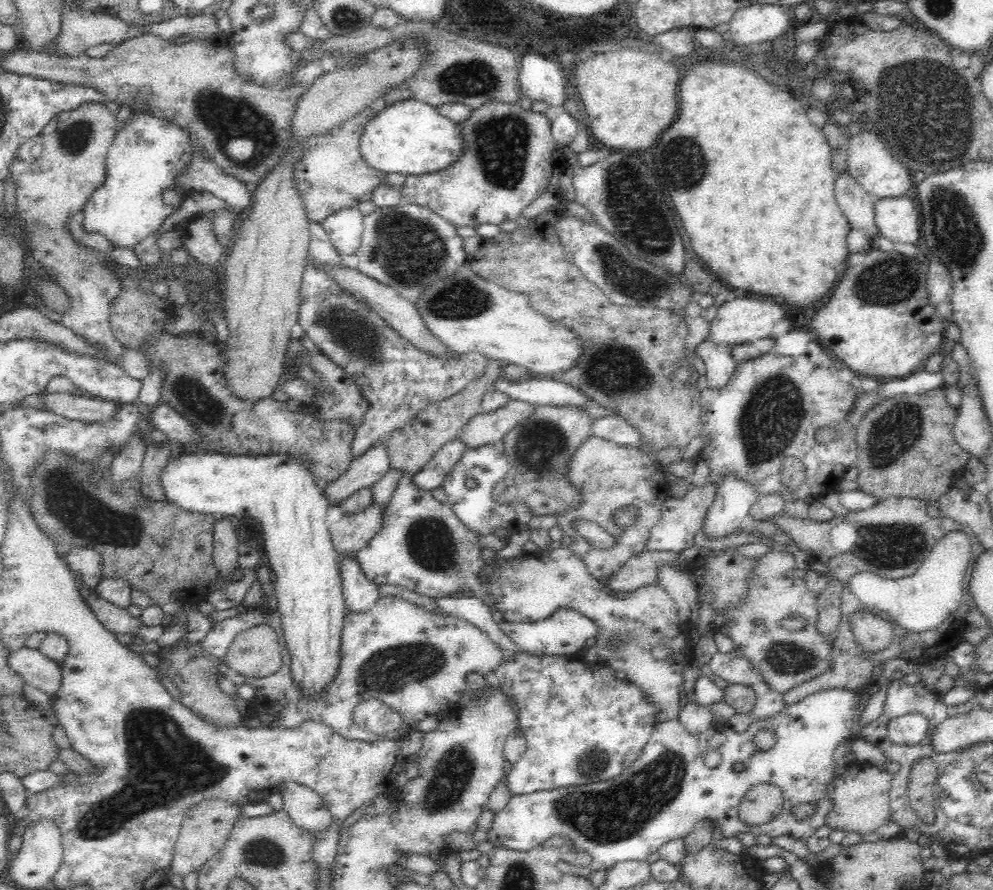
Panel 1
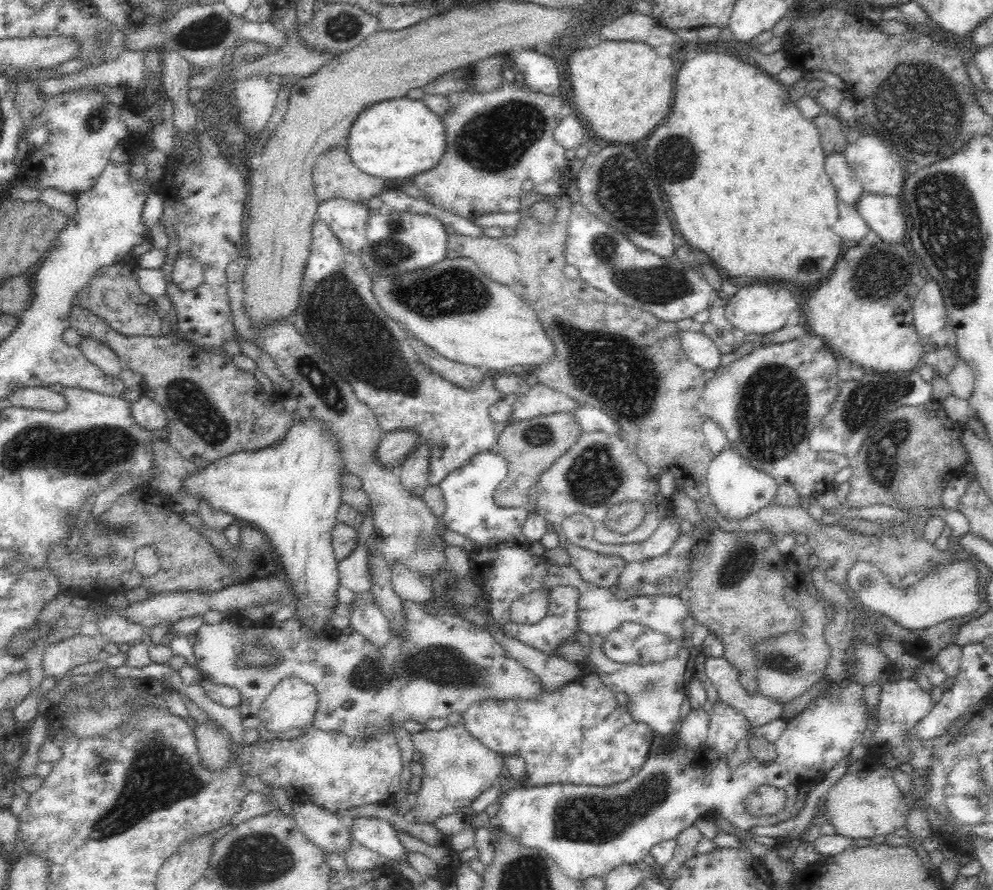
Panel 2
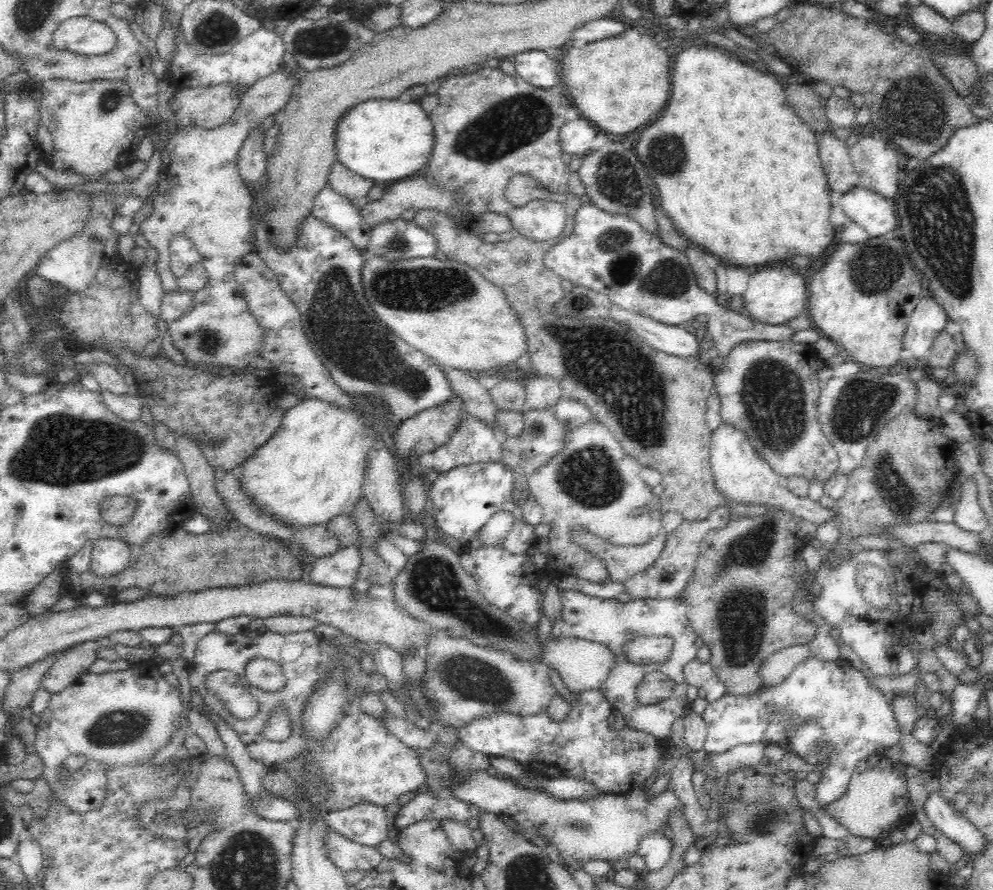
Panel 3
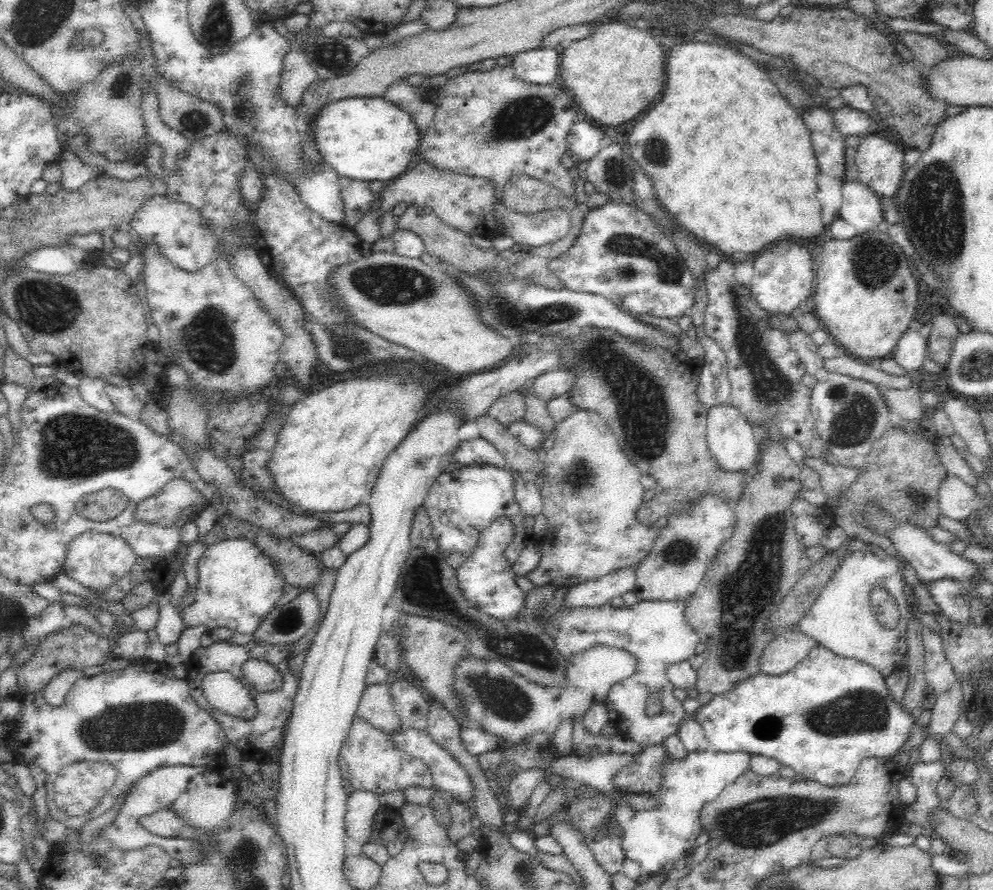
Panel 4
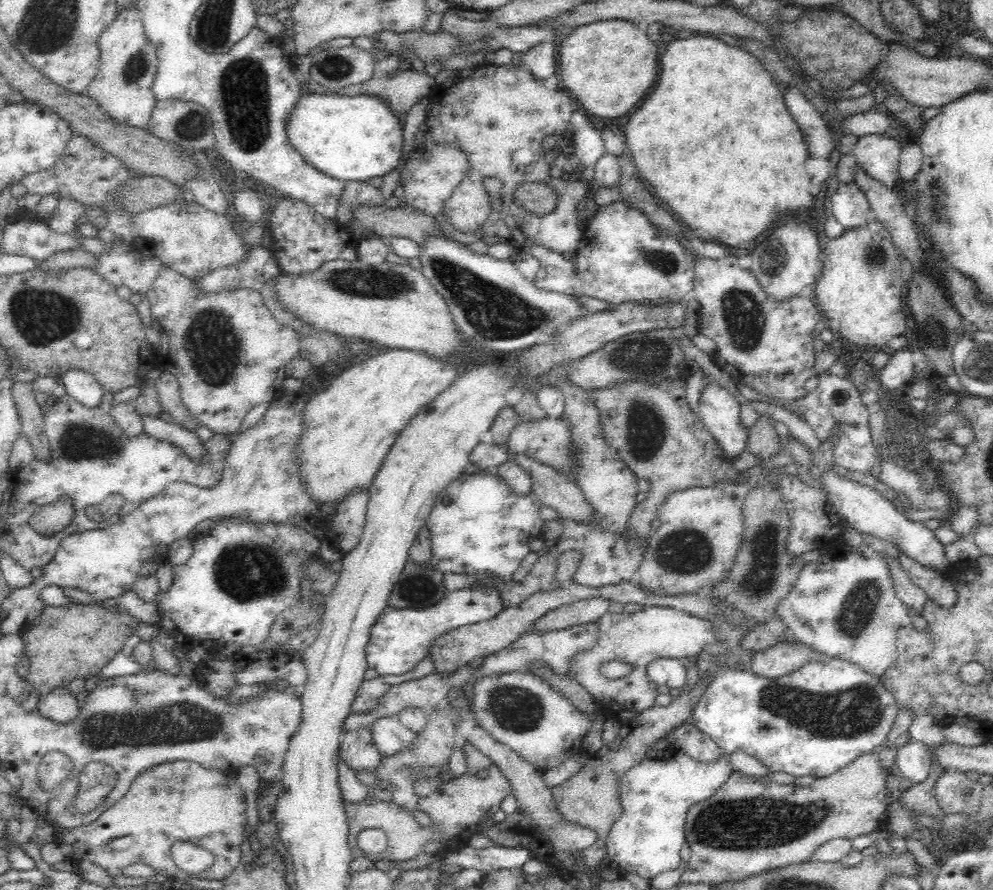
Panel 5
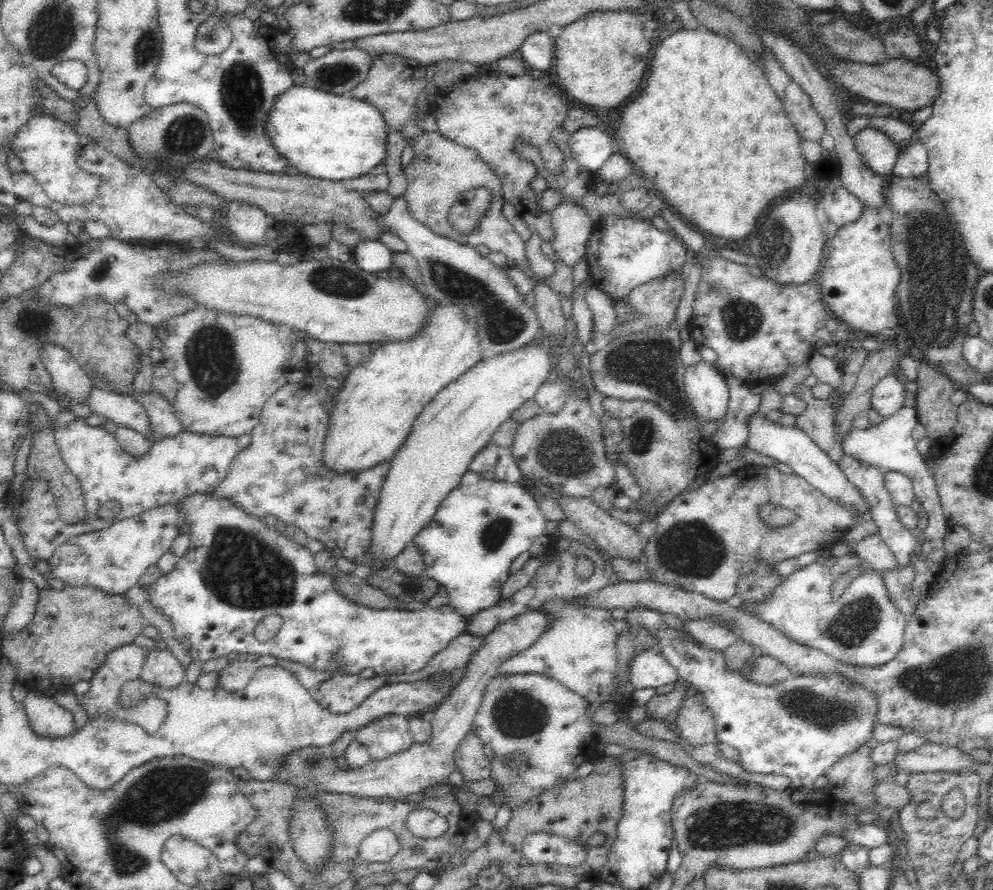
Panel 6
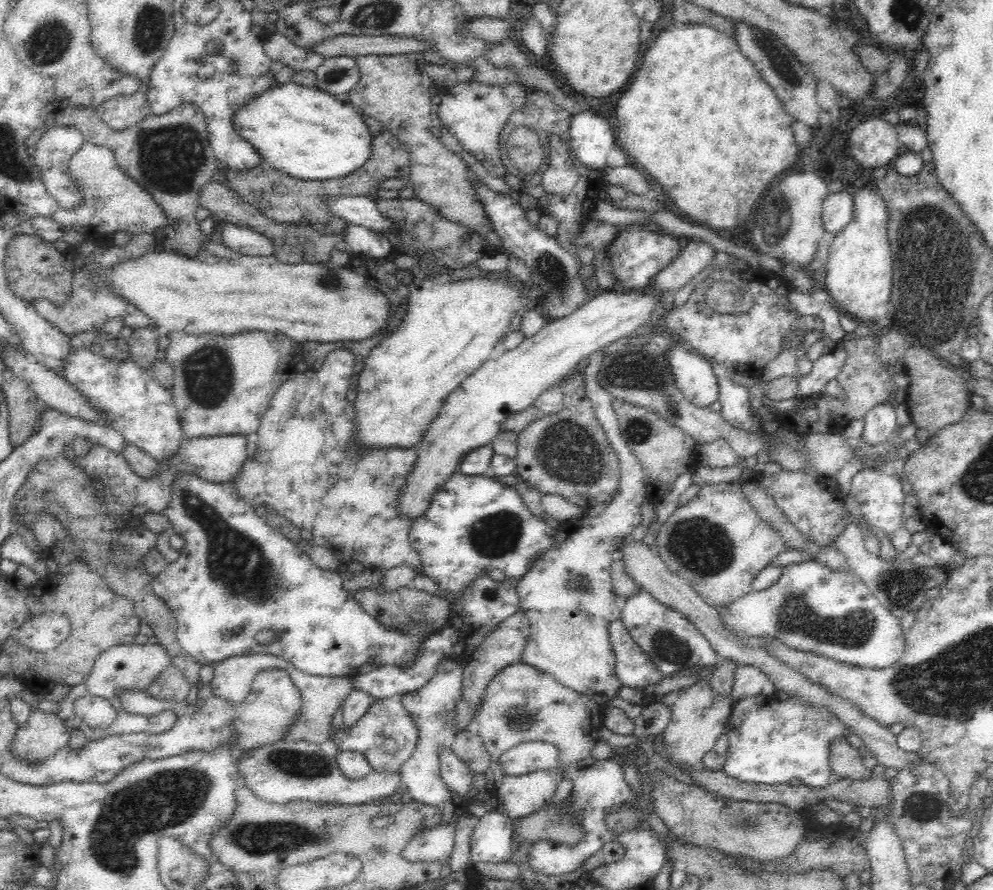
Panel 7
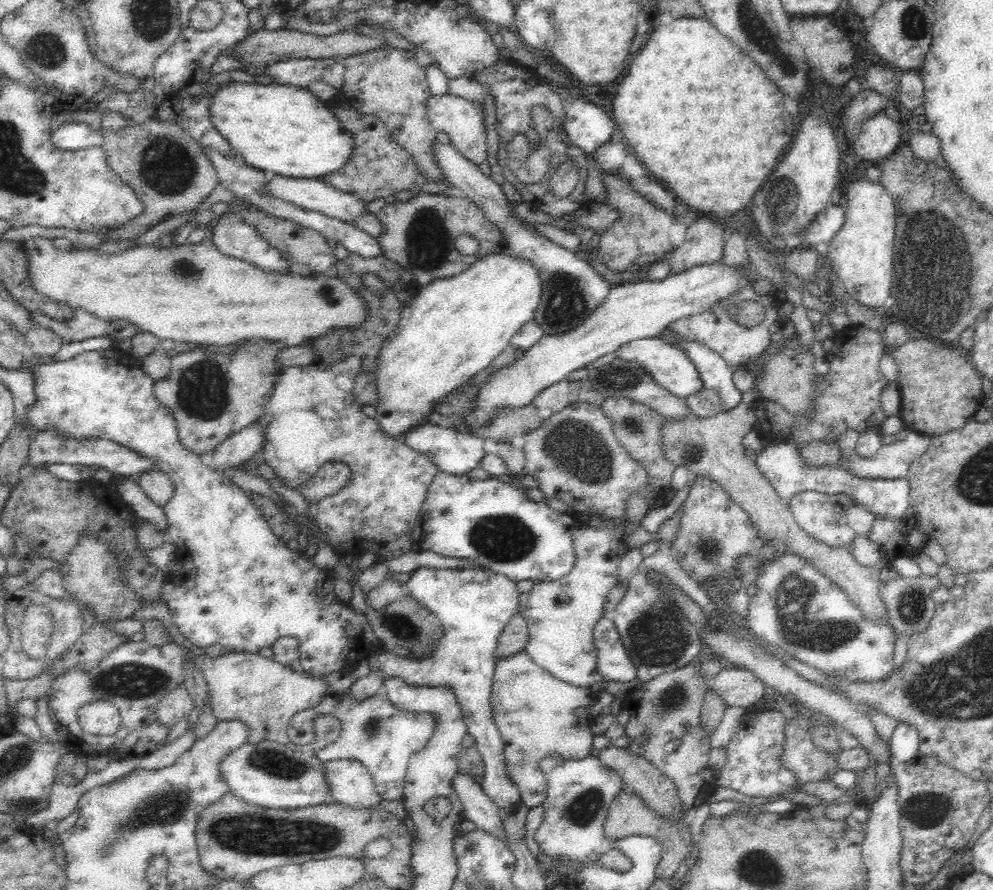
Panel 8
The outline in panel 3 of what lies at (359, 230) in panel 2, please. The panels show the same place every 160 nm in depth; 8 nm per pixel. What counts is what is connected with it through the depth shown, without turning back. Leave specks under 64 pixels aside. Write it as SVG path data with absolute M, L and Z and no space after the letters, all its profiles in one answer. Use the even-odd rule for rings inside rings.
M328 183L316 194L311 213L322 223L347 236L356 248L364 250L368 246L371 230L360 217L359 210Z

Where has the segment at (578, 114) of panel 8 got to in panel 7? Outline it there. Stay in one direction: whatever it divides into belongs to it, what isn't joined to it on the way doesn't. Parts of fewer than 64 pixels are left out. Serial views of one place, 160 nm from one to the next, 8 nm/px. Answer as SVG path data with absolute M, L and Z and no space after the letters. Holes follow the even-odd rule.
M576 112L567 120L571 152L588 168L600 171L606 166L608 152L617 143L612 126L592 112Z

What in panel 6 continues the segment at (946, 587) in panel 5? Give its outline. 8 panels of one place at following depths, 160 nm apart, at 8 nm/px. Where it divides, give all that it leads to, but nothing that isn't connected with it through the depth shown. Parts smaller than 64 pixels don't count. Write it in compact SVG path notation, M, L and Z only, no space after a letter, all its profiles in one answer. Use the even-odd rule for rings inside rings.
M848 456L842 458L839 467L846 476L846 479L851 482L851 484L859 490L864 503L866 503L866 508L869 510L874 524L878 527L878 532L884 539L884 543L889 547L889 550L896 557L896 561L900 565L908 565L911 563L910 554L914 551L914 547L917 544L916 533L910 529L906 529L901 523L900 517L898 517L898 506L892 500L892 495L890 491L886 489L886 477L884 477L884 471L881 471L878 467L873 467L870 465L863 464L862 462L857 462Z

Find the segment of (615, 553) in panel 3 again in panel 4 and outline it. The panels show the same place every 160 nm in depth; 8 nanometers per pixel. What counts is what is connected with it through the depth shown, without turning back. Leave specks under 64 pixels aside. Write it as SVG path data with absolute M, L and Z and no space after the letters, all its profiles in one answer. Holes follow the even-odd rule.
M637 566L624 567L612 571L601 579L588 581L568 588L560 609L571 611L575 608L592 608L609 604L609 600L621 597L632 591L635 586L635 569Z

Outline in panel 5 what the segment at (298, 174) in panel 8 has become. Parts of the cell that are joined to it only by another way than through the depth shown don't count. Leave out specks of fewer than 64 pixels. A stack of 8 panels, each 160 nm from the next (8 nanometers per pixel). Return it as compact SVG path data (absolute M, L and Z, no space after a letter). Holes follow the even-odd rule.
M313 92L301 94L292 112L288 112L286 122L286 141L290 147L294 147L318 172L341 181L365 182L374 176L388 174L400 160L402 133L403 127L391 107L382 99L364 93L355 96Z

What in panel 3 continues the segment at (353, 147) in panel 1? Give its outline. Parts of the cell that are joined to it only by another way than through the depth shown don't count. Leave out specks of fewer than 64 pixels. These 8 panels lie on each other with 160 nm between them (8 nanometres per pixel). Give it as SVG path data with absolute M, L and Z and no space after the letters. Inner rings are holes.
M334 161L327 176L327 183L338 194L350 199L350 202L360 210L369 203L368 190L376 182L360 175L354 174L344 167L340 161Z

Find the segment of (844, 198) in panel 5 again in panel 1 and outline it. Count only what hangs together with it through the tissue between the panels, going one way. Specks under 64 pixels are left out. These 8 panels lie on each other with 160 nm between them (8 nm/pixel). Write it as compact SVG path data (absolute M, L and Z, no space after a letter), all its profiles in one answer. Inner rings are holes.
M878 198L874 202L874 215L879 233L898 246L902 246L902 242L916 244L920 238L918 212L914 210L910 198Z

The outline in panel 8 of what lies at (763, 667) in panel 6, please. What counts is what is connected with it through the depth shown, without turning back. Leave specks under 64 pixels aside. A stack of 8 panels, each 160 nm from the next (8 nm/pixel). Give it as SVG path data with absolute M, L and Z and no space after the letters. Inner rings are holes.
M729 665L709 680L709 691L724 700L727 707L742 707L764 698L764 682L745 667Z

